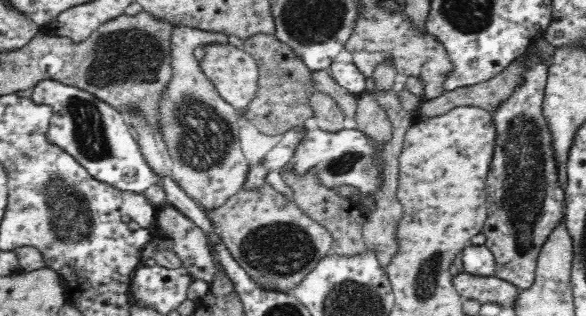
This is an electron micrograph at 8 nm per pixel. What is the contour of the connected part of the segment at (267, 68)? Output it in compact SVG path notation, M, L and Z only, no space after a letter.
M257 33L244 40L243 48L256 60L259 73L257 90L245 107L245 118L249 119L252 125L265 136L278 136L278 133L286 133L289 129L301 128L304 121L313 115L309 104L310 96L317 91L313 72L305 67L289 45L278 41L275 34Z

